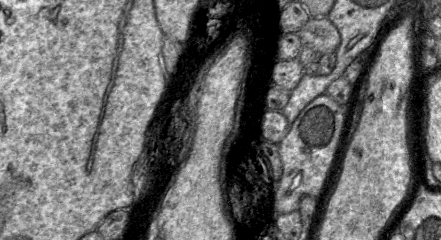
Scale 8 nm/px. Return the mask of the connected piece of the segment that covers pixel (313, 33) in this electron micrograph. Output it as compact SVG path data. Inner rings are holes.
M328 17L310 18L297 34L303 46L312 48L320 56L335 53L341 42L339 31Z

